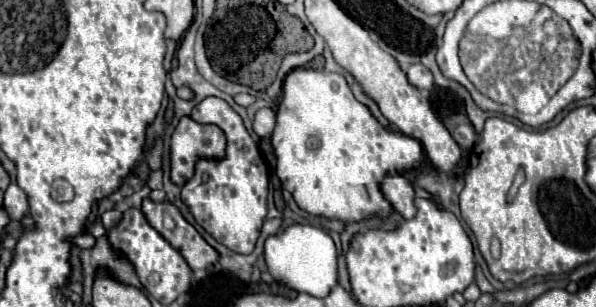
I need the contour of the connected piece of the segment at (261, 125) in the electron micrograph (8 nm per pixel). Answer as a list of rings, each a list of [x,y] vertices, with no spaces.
[[[262,108],[262,110],[256,112],[254,132],[256,132],[260,138],[270,138],[270,136],[272,136],[272,130],[274,130],[274,124],[276,124],[276,114],[274,114],[274,110]]]

